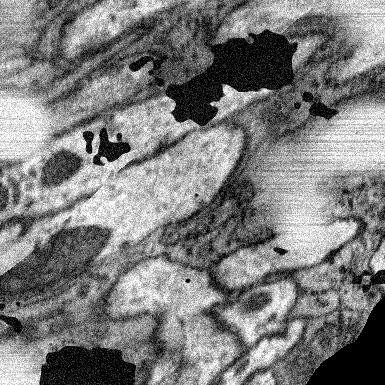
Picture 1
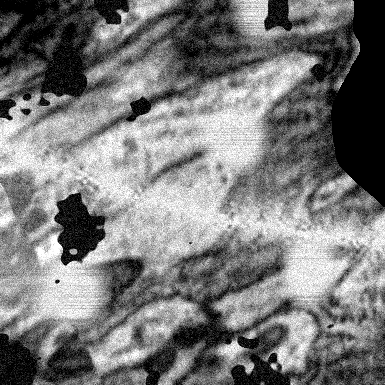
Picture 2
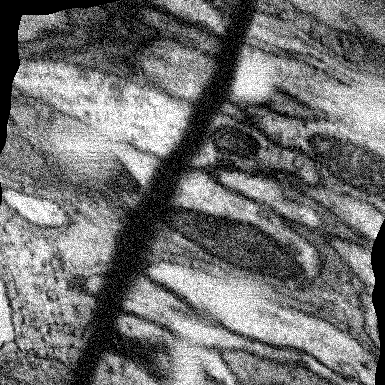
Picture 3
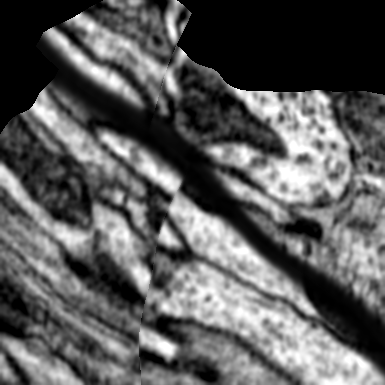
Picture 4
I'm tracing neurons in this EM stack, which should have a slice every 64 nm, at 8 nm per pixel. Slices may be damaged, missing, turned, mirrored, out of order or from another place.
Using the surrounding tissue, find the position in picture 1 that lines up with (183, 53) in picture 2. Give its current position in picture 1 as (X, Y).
(178, 50)

